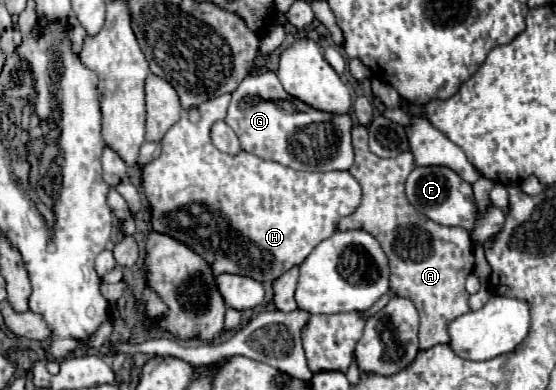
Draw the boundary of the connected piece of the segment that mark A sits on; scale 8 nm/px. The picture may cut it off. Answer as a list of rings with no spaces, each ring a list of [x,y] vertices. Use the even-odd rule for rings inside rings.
[[[358,125],[352,131],[356,161],[350,173],[362,185],[362,205],[348,217],[342,217],[336,225],[338,231],[364,229],[370,231],[384,247],[390,259],[390,289],[410,299],[420,313],[420,349],[430,349],[438,343],[448,343],[448,323],[458,315],[468,313],[468,291],[464,287],[466,277],[474,269],[474,253],[470,233],[462,227],[444,227],[424,215],[420,215],[404,195],[406,175],[416,167],[410,151],[400,153],[394,159],[376,157],[368,149],[368,131]]]

